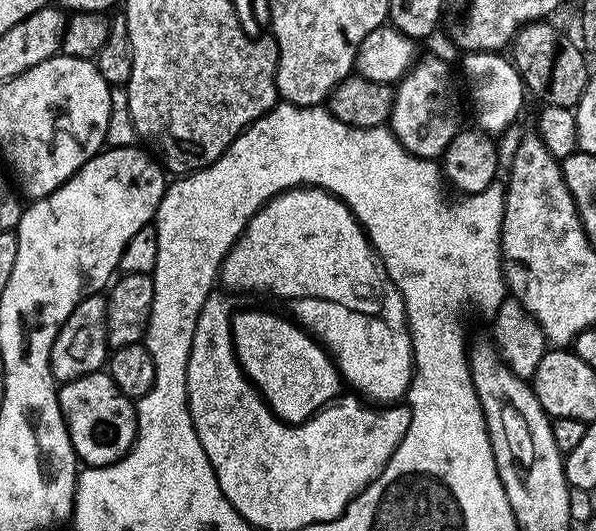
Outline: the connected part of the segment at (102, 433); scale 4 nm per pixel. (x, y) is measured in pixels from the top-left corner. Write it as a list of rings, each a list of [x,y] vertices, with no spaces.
[[[107,371],[87,373],[59,386],[60,409],[68,423],[68,434],[77,458],[85,466],[113,465],[127,455],[136,442],[136,406],[133,398],[122,395]]]

